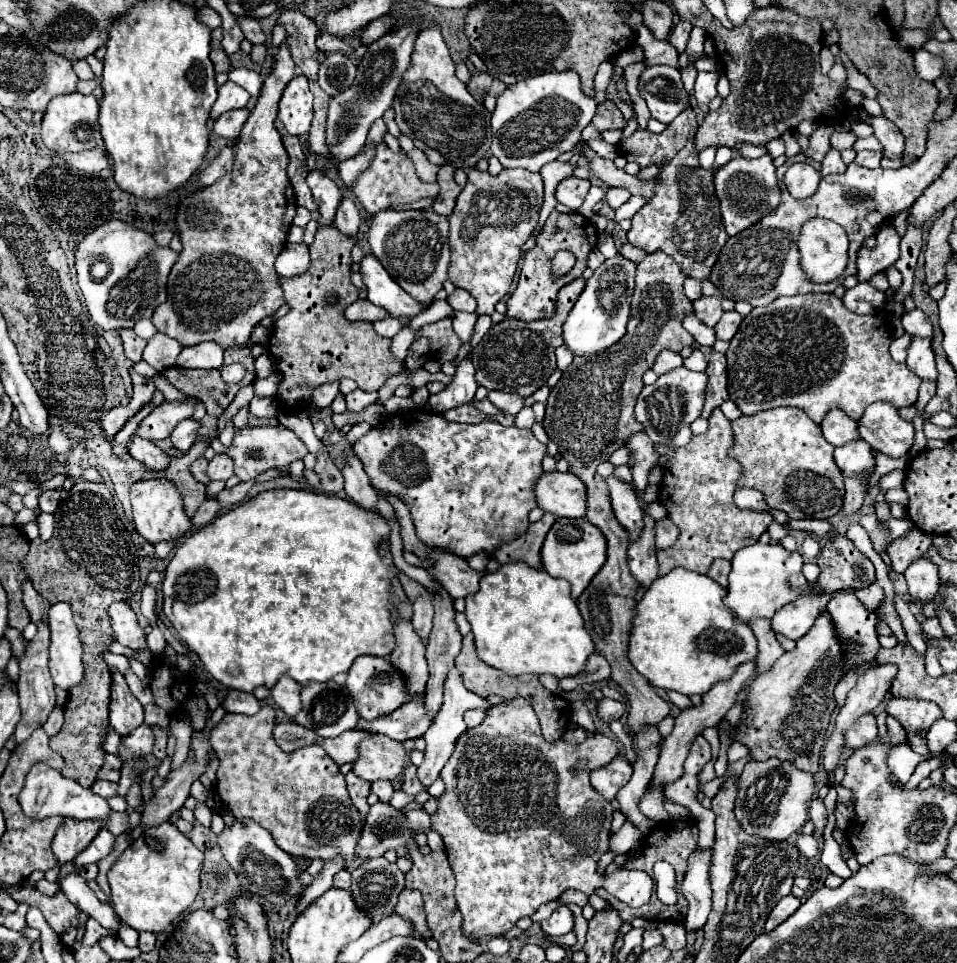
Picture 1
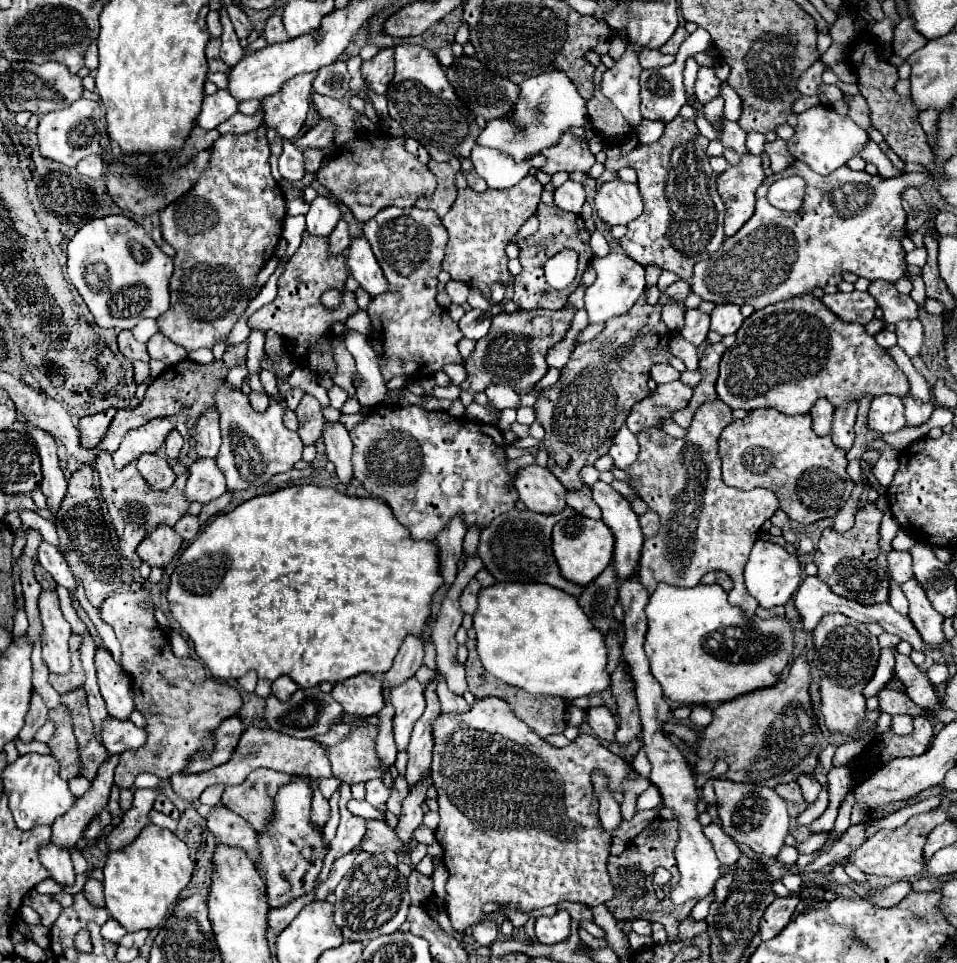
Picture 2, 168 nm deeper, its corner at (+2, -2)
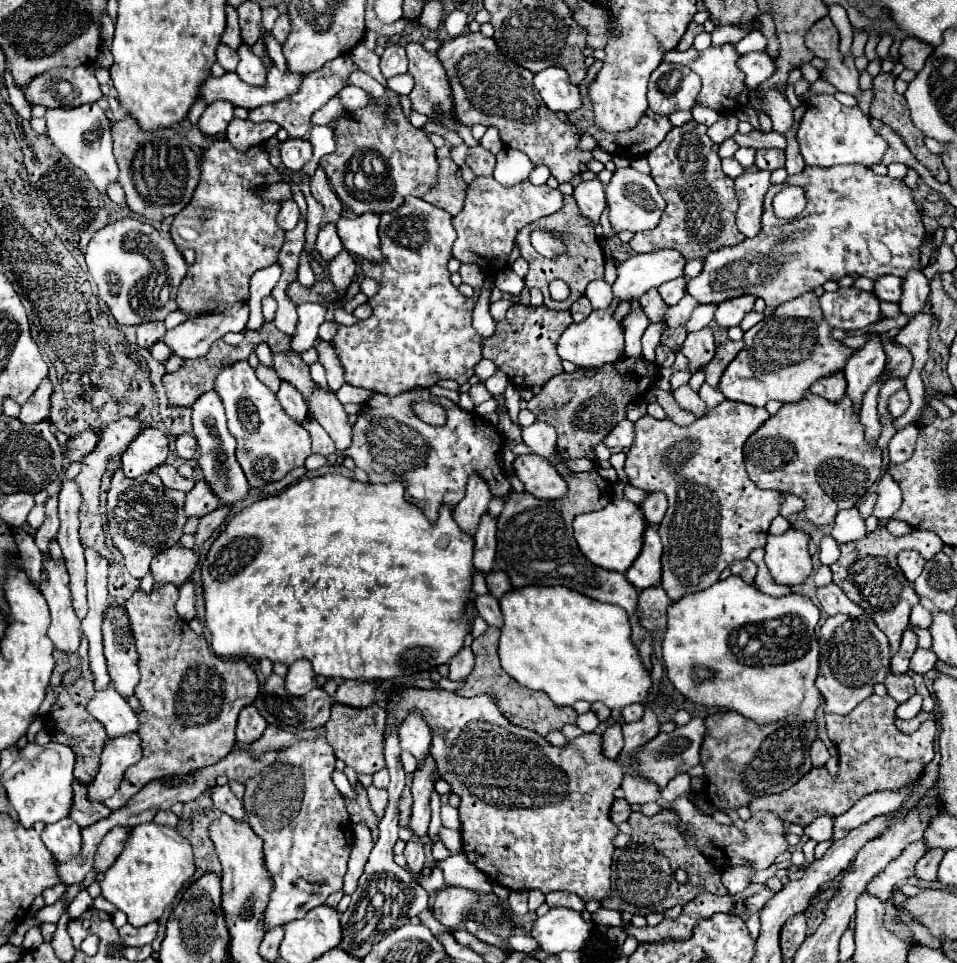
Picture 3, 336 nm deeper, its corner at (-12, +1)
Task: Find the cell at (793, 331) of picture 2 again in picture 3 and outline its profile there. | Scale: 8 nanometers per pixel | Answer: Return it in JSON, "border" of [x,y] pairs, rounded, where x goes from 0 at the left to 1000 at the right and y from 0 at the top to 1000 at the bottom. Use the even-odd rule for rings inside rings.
{"border":[[[851,303],[809,320],[807,326],[777,345],[777,355],[777,363],[761,378],[750,405],[761,415],[780,417],[784,422],[798,422],[803,415],[819,420],[834,417],[844,409],[851,397],[882,386],[884,372],[892,368],[892,361],[869,351],[869,339],[863,334]]]}

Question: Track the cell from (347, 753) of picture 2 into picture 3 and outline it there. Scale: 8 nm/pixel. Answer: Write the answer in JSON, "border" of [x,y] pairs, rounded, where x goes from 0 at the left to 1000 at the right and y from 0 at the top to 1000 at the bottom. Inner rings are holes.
{"border":[[[359,731],[347,733],[347,744],[341,750],[341,768],[349,777],[349,783],[353,789],[357,789],[362,795],[370,798],[372,804],[393,804],[395,800],[403,798],[401,783],[399,783],[399,771],[401,771],[401,752],[403,752],[403,739],[395,733],[382,733],[382,735],[368,735]]]}

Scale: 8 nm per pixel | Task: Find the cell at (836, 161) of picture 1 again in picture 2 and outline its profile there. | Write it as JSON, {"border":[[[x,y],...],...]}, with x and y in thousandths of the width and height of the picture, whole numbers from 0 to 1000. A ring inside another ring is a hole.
{"border":[[[853,109],[834,119],[834,130],[830,132],[830,140],[821,146],[821,153],[834,167],[842,169],[853,180],[865,182],[871,175],[884,171],[886,165],[899,161],[905,148],[907,148],[907,138],[899,134],[894,128],[890,128],[884,119],[876,119],[865,109]]]}

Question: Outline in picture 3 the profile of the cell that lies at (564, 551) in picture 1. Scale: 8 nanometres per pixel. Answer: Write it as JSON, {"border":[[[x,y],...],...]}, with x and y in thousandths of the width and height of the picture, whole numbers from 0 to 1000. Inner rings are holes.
{"border":[[[654,517],[639,519],[629,530],[606,534],[600,538],[600,559],[604,563],[604,569],[617,584],[629,588],[631,592],[654,594],[658,590],[658,586],[665,582],[665,577],[671,571],[673,548],[675,548],[675,538],[671,530]]]}

